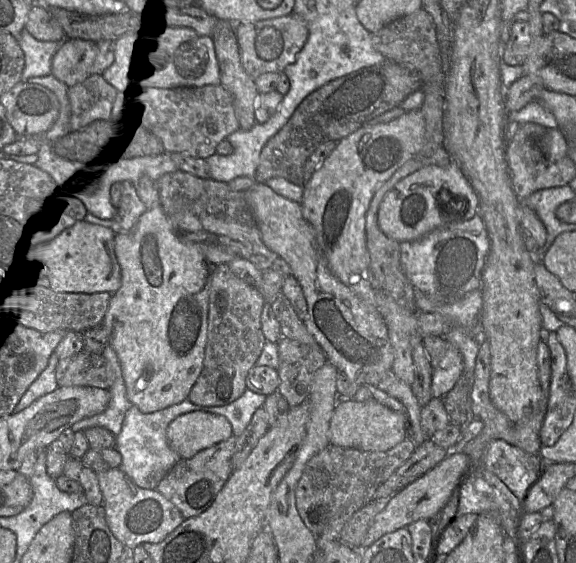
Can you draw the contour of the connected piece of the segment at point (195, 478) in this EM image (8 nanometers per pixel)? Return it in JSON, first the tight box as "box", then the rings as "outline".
{"box":[156,435,236,518],"outline":[[[232,435],[209,448],[197,452],[186,459],[187,472],[181,477],[167,473],[158,483],[156,489],[173,503],[184,518],[194,517],[204,512],[214,501],[232,473],[231,458],[235,449],[236,436]]]}

